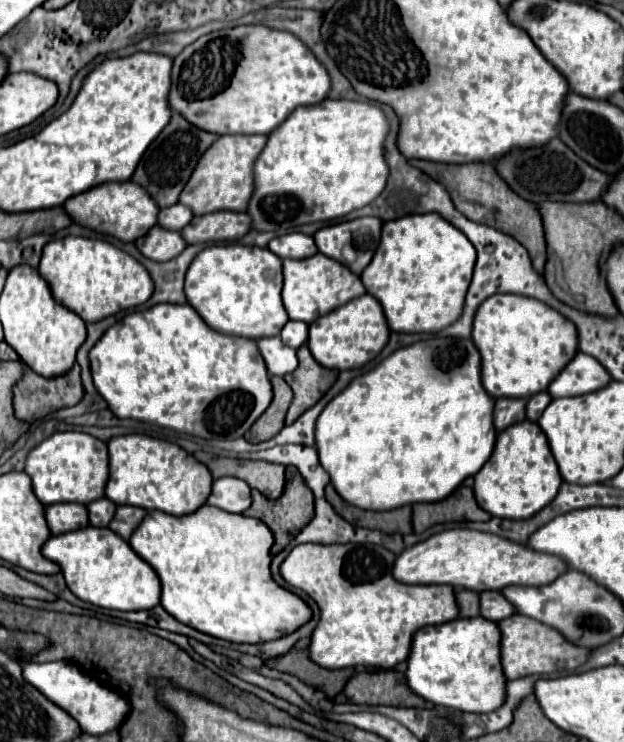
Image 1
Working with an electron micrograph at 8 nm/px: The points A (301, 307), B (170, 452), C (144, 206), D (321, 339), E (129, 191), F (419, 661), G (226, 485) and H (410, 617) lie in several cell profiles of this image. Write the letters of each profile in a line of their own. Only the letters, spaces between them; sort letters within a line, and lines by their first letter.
A
B
C E
D
F
G
H

